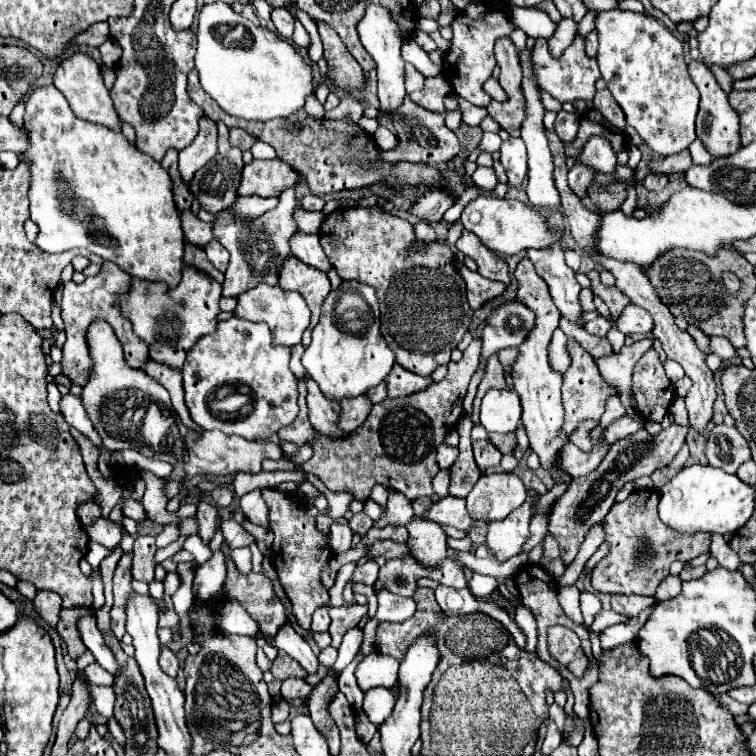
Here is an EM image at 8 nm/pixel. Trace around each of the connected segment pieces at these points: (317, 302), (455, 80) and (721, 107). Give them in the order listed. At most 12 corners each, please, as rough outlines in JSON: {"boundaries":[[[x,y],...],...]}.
{"boundaries":[[[285,259],[279,287],[297,291],[311,311],[303,347],[311,343],[311,329],[319,323],[321,303],[331,291],[327,273]],[[501,9],[485,21],[459,13],[443,75],[473,105],[489,105],[483,83],[493,43],[513,23]],[[701,61],[689,75],[701,93],[697,137],[713,157],[741,147],[727,93]]]}

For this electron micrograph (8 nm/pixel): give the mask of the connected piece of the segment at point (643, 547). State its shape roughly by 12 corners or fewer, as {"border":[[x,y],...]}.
{"border":[[635,489],[601,527],[591,571],[607,595],[655,595],[673,561],[709,551],[659,519],[659,493]]}

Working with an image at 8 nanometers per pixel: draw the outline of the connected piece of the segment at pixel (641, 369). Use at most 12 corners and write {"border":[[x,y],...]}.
{"border":[[653,347],[633,369],[643,419],[663,421],[675,391]]}

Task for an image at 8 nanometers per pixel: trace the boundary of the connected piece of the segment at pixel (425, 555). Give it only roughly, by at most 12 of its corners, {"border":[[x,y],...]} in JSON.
{"border":[[413,517],[407,525],[415,561],[433,569],[447,557],[437,523]]}

